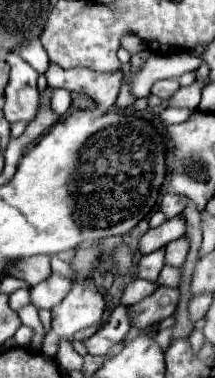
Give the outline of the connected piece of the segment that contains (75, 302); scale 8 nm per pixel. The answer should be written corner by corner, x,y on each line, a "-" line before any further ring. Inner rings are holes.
74,284
68,296
52,308
52,328
44,338
42,352
54,358
60,340
70,340
76,332
100,324
102,312
102,294
98,290
88,290
82,284

